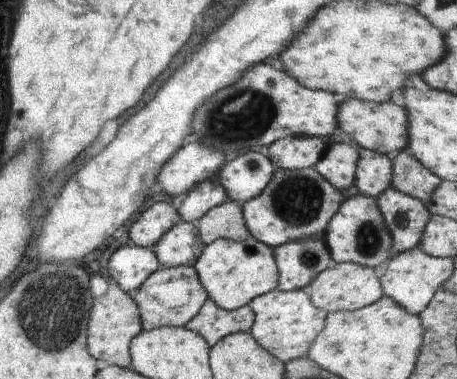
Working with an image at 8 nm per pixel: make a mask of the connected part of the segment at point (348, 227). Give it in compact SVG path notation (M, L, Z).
M361 193L350 196L342 203L340 210L328 223L323 239L335 263L356 263L373 269L390 257L392 248L392 235L376 204L376 199Z

